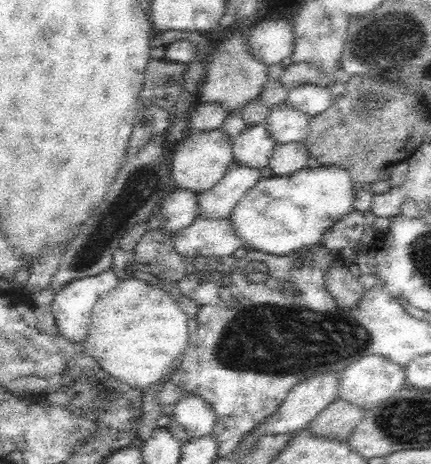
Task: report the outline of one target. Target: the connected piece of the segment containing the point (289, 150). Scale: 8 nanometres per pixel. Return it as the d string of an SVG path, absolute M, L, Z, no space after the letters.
M304 142L278 144L272 152L268 167L272 168L274 175L285 177L306 168L308 158Z

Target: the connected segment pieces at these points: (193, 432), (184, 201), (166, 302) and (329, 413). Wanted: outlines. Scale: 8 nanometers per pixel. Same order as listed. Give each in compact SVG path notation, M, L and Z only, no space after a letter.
M186 393L169 410L172 421L181 424L185 430L185 440L194 440L213 434L218 416L214 409L197 394Z
M174 188L161 201L157 214L162 226L173 235L178 234L198 216L198 197L192 190Z
M134 278L122 280L96 302L83 352L92 355L107 374L132 388L158 386L189 341L186 314L176 301L162 287Z
M336 398L317 414L310 424L307 424L305 430L318 437L347 442L352 430L362 420L364 411L344 399Z

